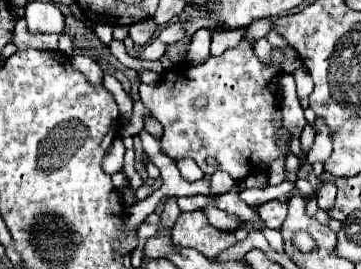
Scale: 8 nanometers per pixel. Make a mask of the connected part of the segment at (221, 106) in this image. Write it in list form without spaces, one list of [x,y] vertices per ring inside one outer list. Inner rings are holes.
[[[242,38],[238,46],[228,48],[220,56],[210,56],[200,66],[190,68],[186,62],[172,66],[162,74],[156,86],[140,84],[140,100],[164,126],[164,134],[160,138],[162,152],[172,160],[192,158],[204,174],[214,174],[216,168],[210,164],[210,158],[214,158],[218,166],[236,182],[242,182],[254,170],[270,168],[270,164],[282,154],[276,142],[276,120],[272,118],[272,114],[276,114],[276,92],[280,92],[280,76],[284,76],[282,64],[284,54],[280,48],[272,48],[270,60],[260,62],[260,58],[254,54],[252,42],[248,38]],[[196,98],[206,98],[206,104],[202,108],[196,108]]]

